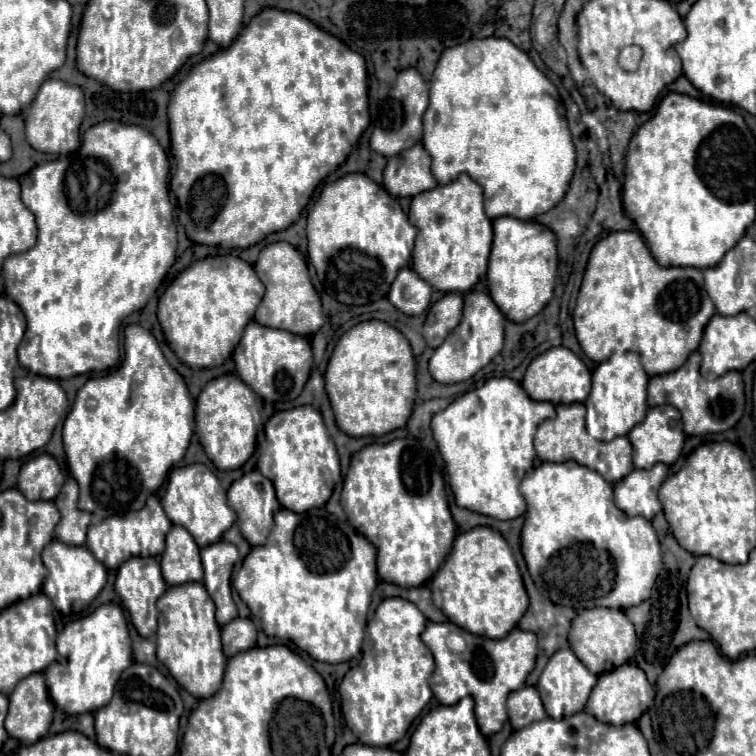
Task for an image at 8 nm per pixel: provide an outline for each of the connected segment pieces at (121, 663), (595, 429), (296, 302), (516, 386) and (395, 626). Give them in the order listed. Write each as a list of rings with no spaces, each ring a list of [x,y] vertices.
[[[117,602],[101,604],[91,614],[69,622],[58,633],[55,643],[60,658],[43,675],[56,708],[67,714],[95,712],[107,704],[121,672],[133,662],[127,618]]]
[[[635,352],[613,354],[609,360],[597,366],[593,372],[593,388],[585,402],[585,430],[591,440],[609,442],[615,436],[627,436],[627,432],[643,420],[647,412],[647,380],[639,356]]]
[[[273,242],[261,250],[259,260],[255,262],[255,272],[265,284],[265,294],[255,312],[255,322],[269,328],[289,330],[299,336],[313,336],[321,330],[325,324],[325,314],[319,294],[311,284],[307,262],[299,250],[295,250],[289,242]]]
[[[491,378],[481,388],[437,412],[431,420],[431,430],[445,460],[457,506],[497,520],[525,514],[519,482],[533,466],[535,430],[551,416],[555,416],[551,402],[531,400],[521,384],[511,378]]]
[[[385,598],[367,622],[361,660],[341,680],[341,710],[345,724],[361,744],[391,746],[401,740],[431,700],[429,676],[433,672],[431,650],[421,642],[427,618],[405,598]]]

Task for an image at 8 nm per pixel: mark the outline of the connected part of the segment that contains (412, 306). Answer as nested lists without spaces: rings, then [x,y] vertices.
[[[401,268],[389,290],[389,300],[401,312],[417,316],[429,308],[431,284],[423,280],[413,268]]]

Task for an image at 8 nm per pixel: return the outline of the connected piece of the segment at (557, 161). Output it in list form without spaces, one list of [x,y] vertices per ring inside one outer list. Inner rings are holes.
[[[467,40],[463,44],[457,44],[455,48],[447,48],[443,52],[443,56],[439,58],[439,64],[435,66],[431,82],[429,84],[429,106],[425,116],[423,116],[423,146],[427,148],[429,156],[435,160],[431,170],[435,172],[435,178],[439,180],[439,184],[447,184],[451,180],[455,180],[455,176],[459,176],[461,172],[469,174],[477,184],[483,186],[485,190],[485,214],[493,220],[499,216],[515,216],[519,220],[533,220],[535,216],[551,210],[563,196],[565,190],[569,186],[569,180],[573,176],[575,170],[575,148],[571,142],[571,132],[567,126],[567,118],[563,112],[563,106],[559,102],[559,94],[557,88],[553,86],[553,82],[531,62],[531,58],[515,48],[515,44],[511,44],[509,40]]]

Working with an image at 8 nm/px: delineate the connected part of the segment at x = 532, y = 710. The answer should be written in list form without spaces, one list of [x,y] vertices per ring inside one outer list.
[[[523,686],[511,692],[507,698],[507,708],[509,708],[509,722],[515,730],[535,720],[543,720],[547,716],[535,686]]]

